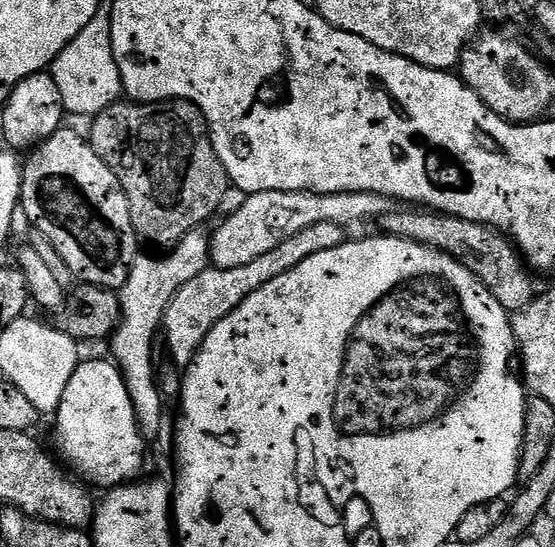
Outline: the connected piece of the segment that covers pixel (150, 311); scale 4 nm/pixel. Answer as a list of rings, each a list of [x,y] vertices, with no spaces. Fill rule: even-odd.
[[[204,230],[186,234],[159,260],[156,256],[137,255],[134,266],[130,270],[130,278],[126,278],[124,287],[119,289],[120,325],[110,337],[110,356],[124,376],[126,390],[133,400],[140,432],[145,438],[156,436],[164,424],[165,397],[160,391],[158,372],[152,369],[152,339],[157,339],[164,323],[164,315],[178,290],[190,282],[190,278],[198,278],[210,266],[210,236]]]

